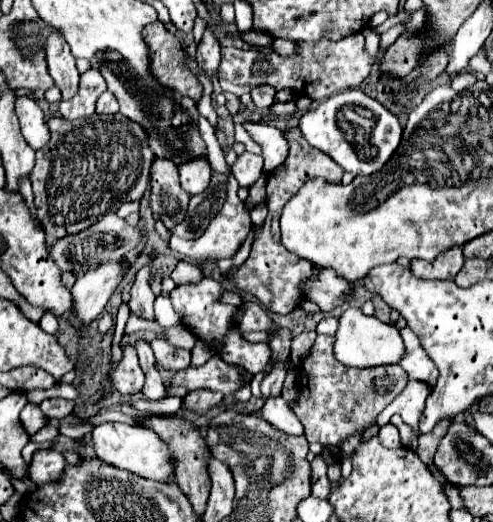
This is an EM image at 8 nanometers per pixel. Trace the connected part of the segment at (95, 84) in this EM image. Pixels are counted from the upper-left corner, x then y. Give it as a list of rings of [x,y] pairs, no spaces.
[[[90,69],[84,75],[80,75],[80,87],[78,93],[68,99],[60,101],[60,113],[64,119],[80,119],[90,117],[96,109],[98,97],[106,91],[106,81],[98,73],[98,69]]]

